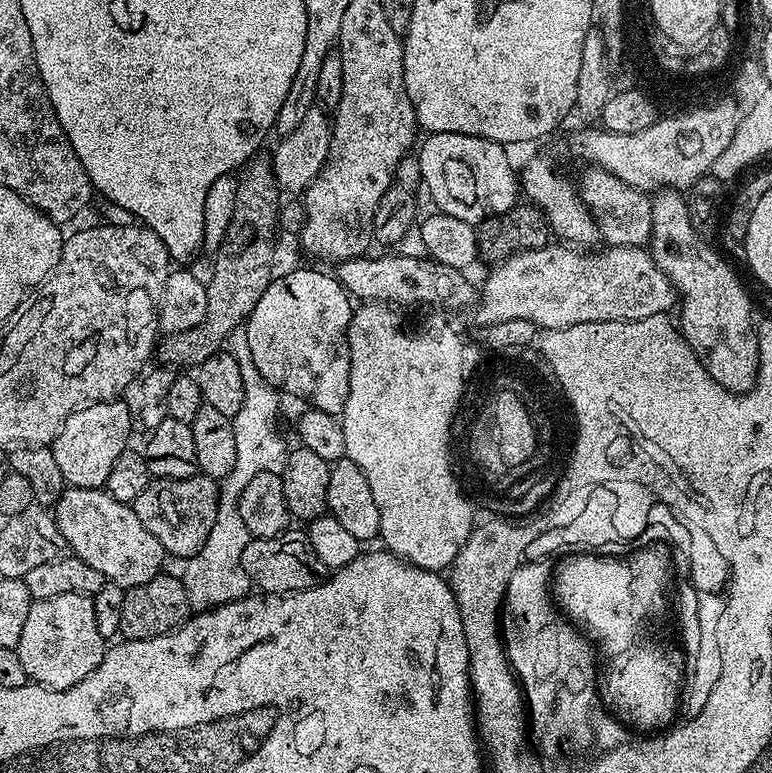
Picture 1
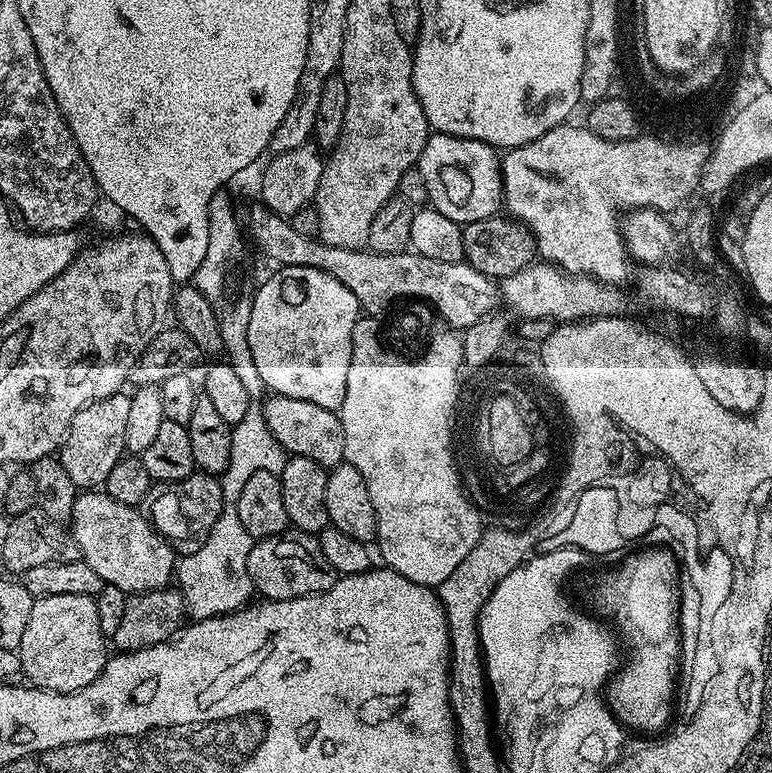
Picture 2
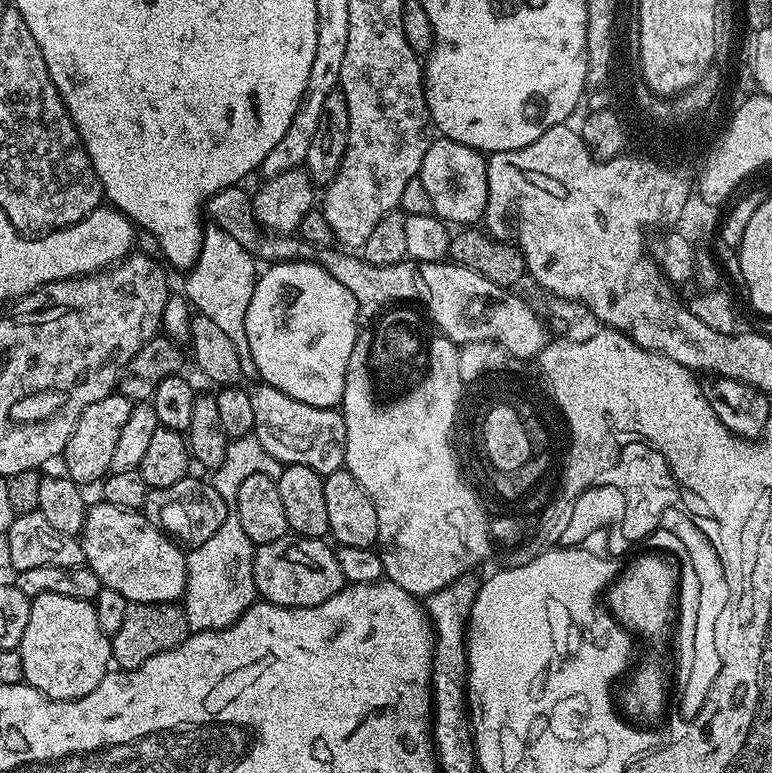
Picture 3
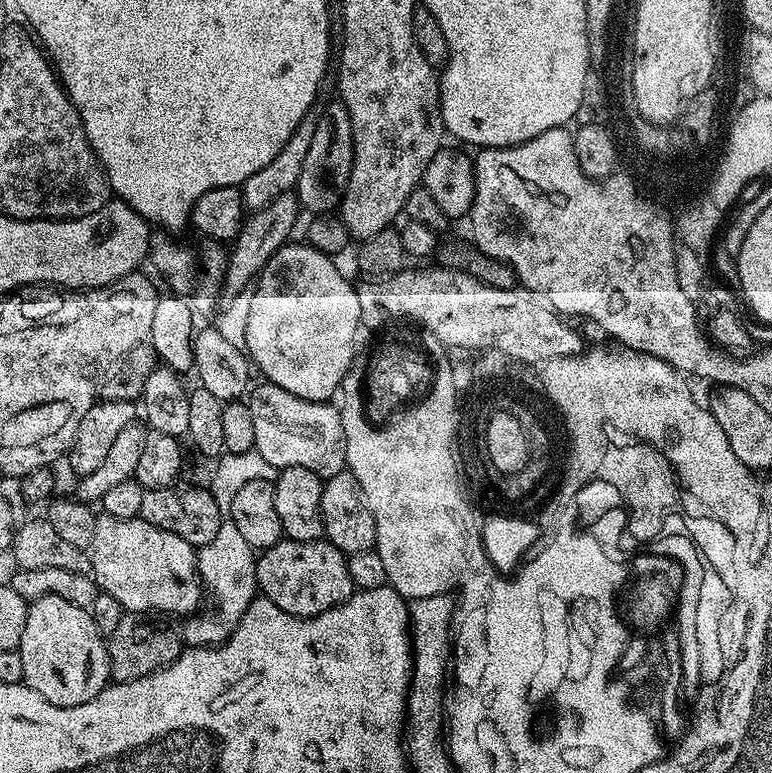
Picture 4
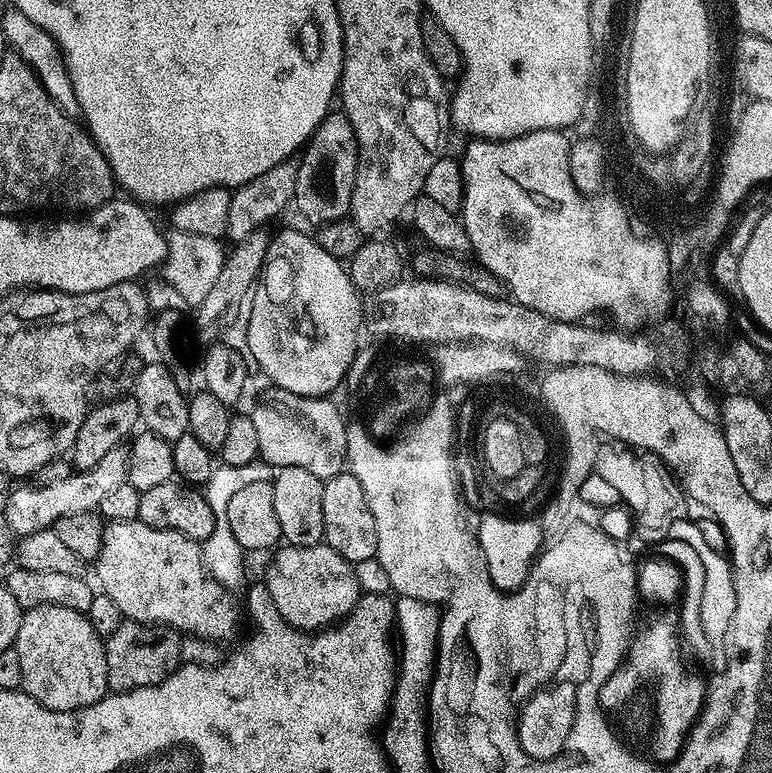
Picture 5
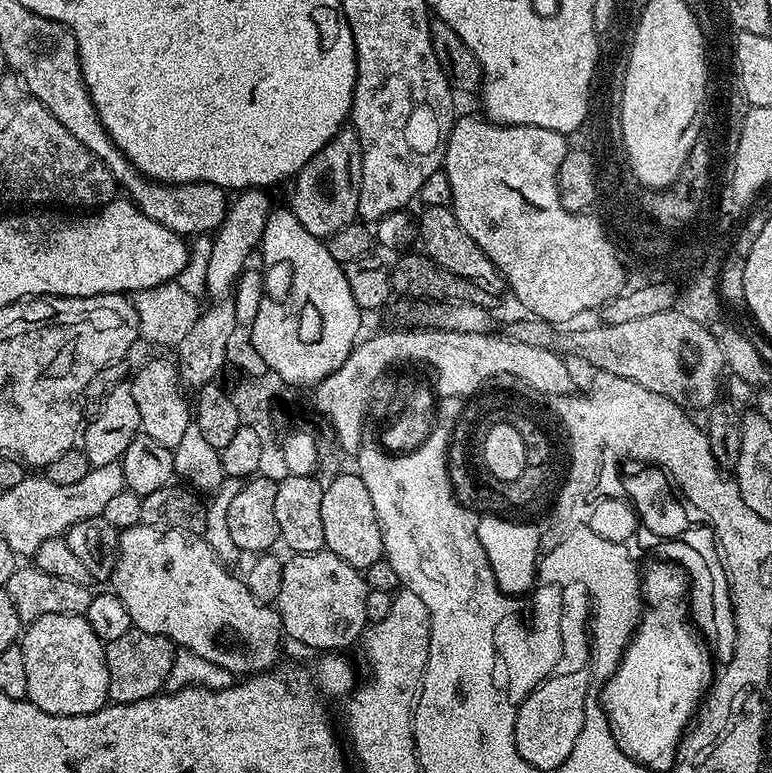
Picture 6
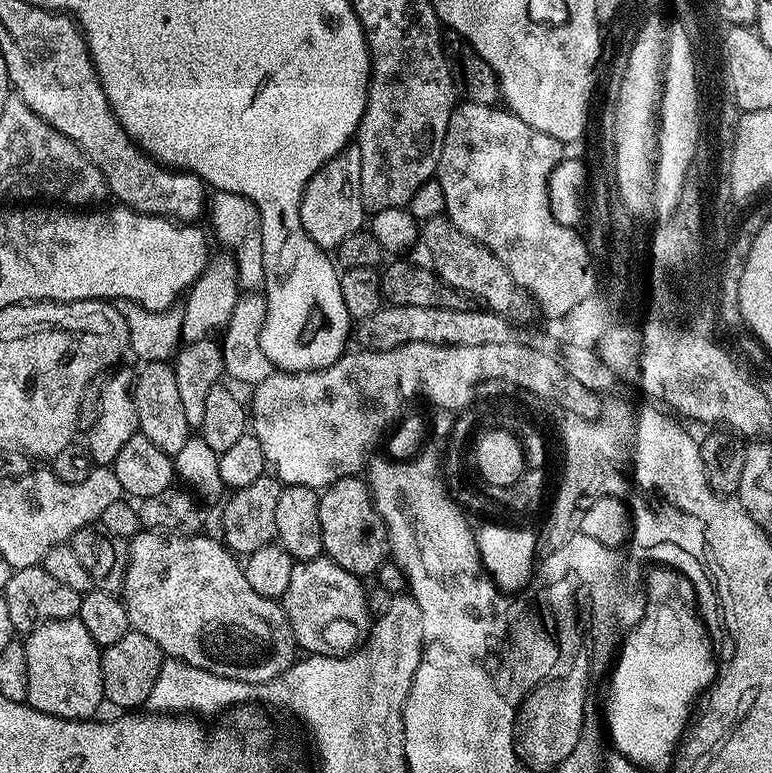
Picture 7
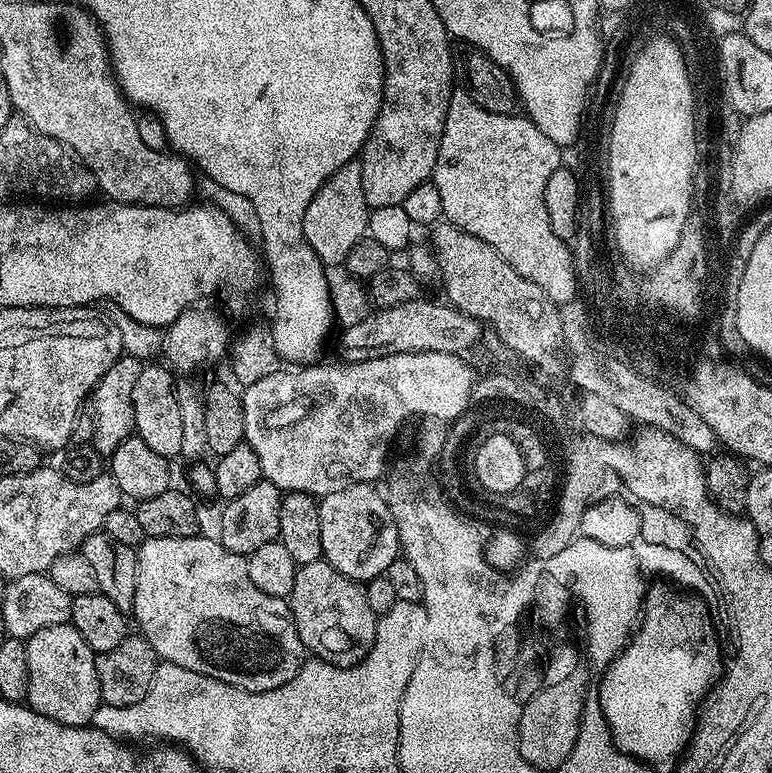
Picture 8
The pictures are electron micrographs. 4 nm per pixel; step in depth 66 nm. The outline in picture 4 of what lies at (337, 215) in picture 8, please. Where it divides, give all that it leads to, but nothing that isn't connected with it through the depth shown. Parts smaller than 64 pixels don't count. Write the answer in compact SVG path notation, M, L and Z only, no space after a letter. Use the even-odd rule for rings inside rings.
M333 98L320 116L315 117L314 138L310 138L310 151L294 189L301 205L312 214L328 214L339 209L348 185L354 162L354 130L348 108L339 99Z

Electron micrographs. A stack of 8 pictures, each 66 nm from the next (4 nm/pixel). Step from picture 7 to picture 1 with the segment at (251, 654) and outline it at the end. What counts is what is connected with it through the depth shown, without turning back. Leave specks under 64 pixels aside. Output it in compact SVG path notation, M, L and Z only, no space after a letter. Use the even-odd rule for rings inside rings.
M65 487L55 502L54 515L71 555L94 566L107 583L127 590L161 575L163 568L160 567L166 561L164 547L150 530L146 530L146 526L142 526L142 518L138 518L133 505L118 502L104 488Z

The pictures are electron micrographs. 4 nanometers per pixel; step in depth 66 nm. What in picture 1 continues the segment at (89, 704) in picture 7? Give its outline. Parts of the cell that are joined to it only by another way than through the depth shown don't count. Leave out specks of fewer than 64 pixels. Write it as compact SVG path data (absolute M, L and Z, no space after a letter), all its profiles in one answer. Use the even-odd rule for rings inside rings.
M58 594L58 598L33 600L30 615L26 617L26 626L22 629L22 638L16 647L18 658L22 658L22 667L26 669L29 681L41 688L69 688L86 674L90 674L102 662L106 651L106 638L98 634L98 622L94 622L94 602L91 596L82 594Z

